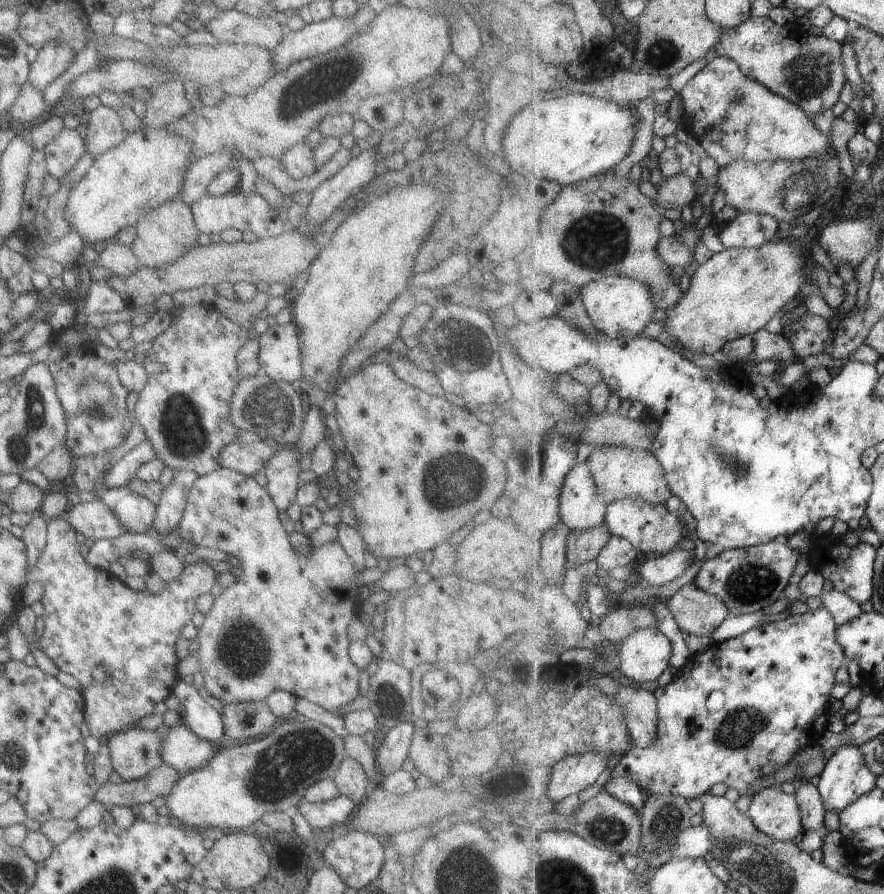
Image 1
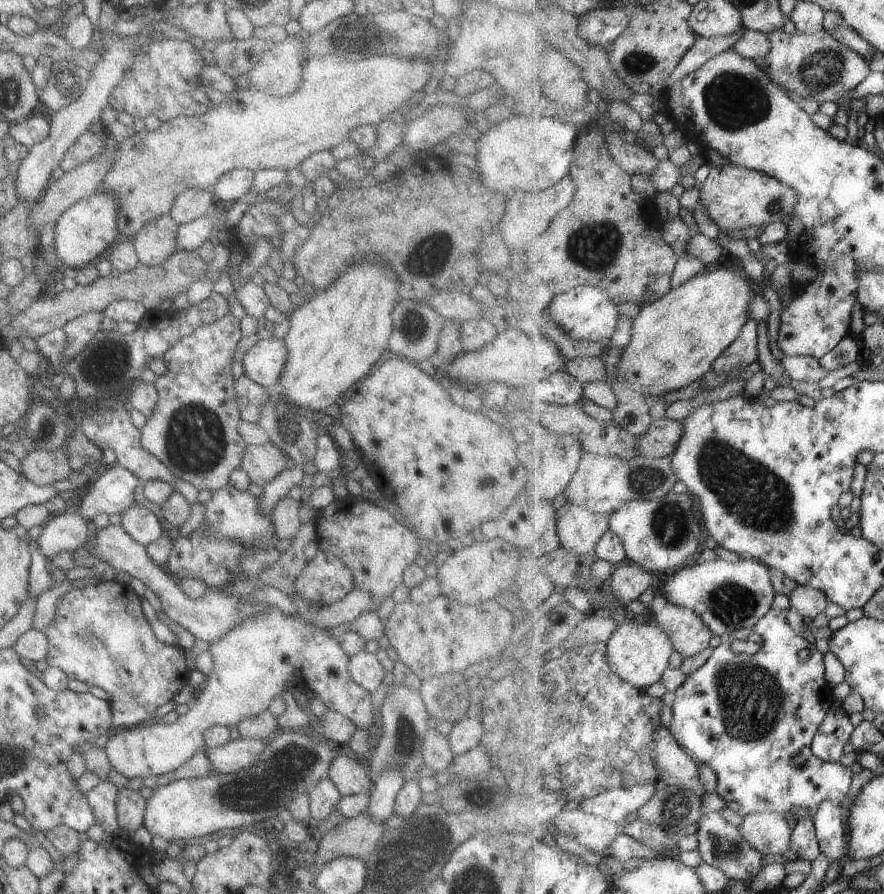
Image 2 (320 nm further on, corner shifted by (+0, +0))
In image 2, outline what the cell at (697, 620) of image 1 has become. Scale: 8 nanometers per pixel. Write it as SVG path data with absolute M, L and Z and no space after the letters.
M668 601L655 616L655 622L671 636L675 651L683 658L695 656L709 648L709 642L714 636L699 612Z

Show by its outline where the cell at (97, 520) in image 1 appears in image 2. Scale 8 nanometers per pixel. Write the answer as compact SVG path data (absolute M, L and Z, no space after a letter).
M74 510L51 516L35 539L39 552L49 561L61 552L72 552L83 546L89 529L87 522Z

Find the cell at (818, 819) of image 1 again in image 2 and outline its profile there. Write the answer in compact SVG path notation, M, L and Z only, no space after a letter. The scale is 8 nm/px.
M801 816L797 820L792 834L791 849L800 859L807 860L811 864L821 856L822 851L819 838L817 838L814 818Z

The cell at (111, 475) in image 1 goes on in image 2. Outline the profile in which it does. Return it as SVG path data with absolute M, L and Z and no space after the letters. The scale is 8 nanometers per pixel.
M113 464L103 467L97 478L86 486L87 492L75 511L87 521L102 513L119 514L134 503L133 491L139 483L141 481L135 474L121 466Z

